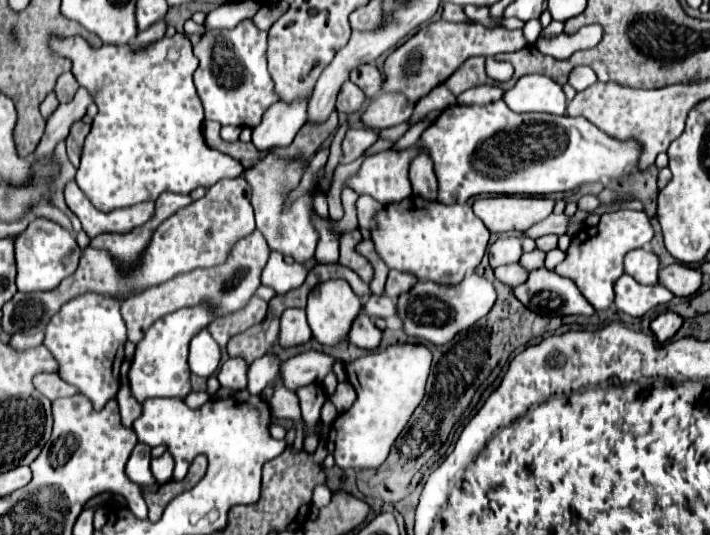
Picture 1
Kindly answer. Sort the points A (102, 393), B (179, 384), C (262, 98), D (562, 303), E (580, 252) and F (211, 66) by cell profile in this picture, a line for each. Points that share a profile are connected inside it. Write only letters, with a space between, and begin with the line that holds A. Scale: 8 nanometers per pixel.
A
B
C F
D
E

